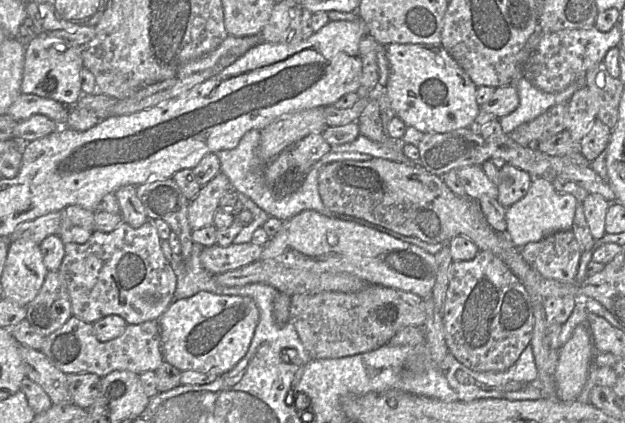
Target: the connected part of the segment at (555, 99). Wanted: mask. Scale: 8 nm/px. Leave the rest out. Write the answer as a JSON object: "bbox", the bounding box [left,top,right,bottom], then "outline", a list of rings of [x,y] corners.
{"bbox":[499,77,584,134],"outline":[[[525,77],[518,78],[514,85],[518,91],[519,105],[514,112],[499,119],[505,134],[510,134],[521,124],[534,120],[552,106],[568,103],[573,93],[584,84],[572,83],[559,93],[543,92]]]}

